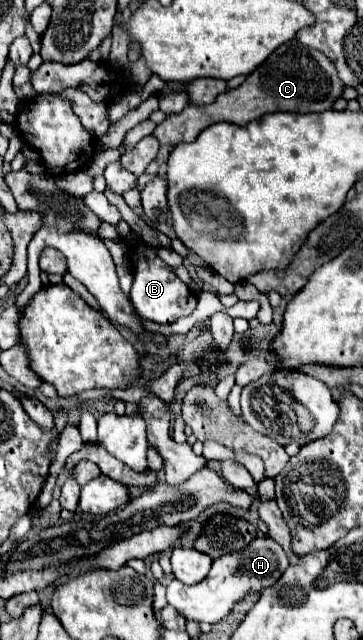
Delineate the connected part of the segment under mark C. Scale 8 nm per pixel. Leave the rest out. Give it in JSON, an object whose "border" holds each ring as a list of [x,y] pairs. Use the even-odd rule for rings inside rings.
{"border":[[[294,38],[278,46],[266,58],[266,62],[246,78],[244,84],[220,94],[212,104],[188,104],[182,112],[168,114],[166,120],[156,126],[154,136],[160,140],[160,144],[174,146],[182,140],[192,142],[204,128],[214,122],[232,122],[238,126],[246,126],[250,120],[256,120],[268,112],[324,112],[334,106],[336,98],[342,98],[344,88],[346,86],[338,78],[334,64],[322,52],[304,46]]]}

